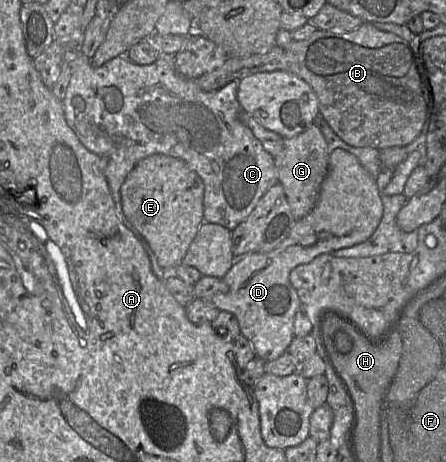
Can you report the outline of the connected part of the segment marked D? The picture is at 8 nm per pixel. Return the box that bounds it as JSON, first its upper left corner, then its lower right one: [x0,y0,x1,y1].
[210,149,382,361]

